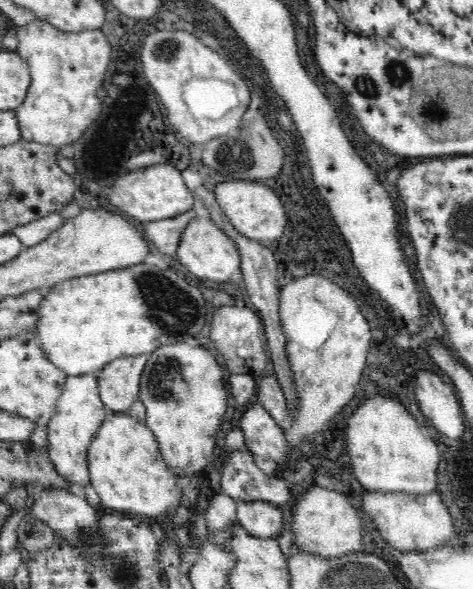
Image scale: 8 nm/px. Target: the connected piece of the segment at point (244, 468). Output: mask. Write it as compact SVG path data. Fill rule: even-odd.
M249 448L230 453L220 478L220 492L234 500L267 501L275 506L289 507L289 487L283 478L264 473L253 460Z

